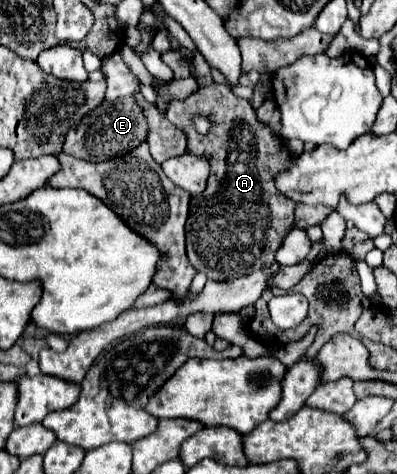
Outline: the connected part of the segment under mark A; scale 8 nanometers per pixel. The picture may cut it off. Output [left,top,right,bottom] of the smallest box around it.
[166,83,296,281]

